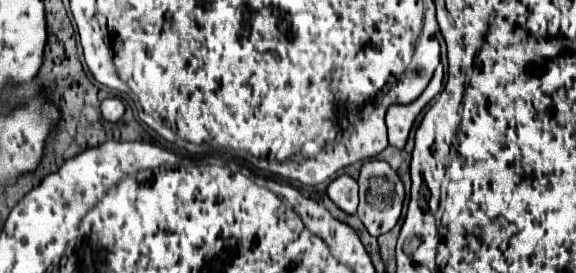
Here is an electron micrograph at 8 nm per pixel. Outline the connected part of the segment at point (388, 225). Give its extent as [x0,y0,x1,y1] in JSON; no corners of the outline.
[357,160,405,238]

